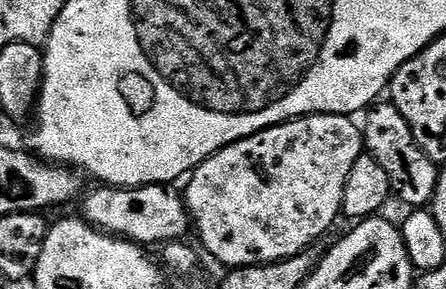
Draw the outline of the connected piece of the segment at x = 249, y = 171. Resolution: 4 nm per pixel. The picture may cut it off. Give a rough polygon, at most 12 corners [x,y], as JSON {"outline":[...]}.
{"outline":[[306,115],[183,188],[225,268],[309,250],[341,218],[355,118]]}

